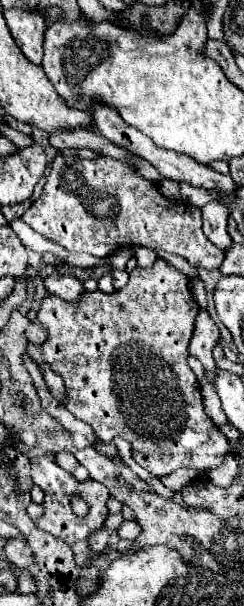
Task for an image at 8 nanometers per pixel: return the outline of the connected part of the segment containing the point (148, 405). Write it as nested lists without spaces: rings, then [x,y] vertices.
[[[156,259],[156,263],[152,267],[136,267],[134,271],[130,271],[130,281],[124,289],[120,289],[118,293],[102,293],[100,289],[98,291],[92,291],[92,293],[84,293],[84,297],[80,299],[80,303],[68,303],[60,297],[46,297],[42,301],[42,307],[38,311],[38,323],[46,329],[48,337],[44,343],[40,345],[32,345],[28,343],[26,351],[28,355],[36,361],[36,363],[50,363],[52,369],[56,373],[60,373],[64,377],[64,383],[66,383],[66,393],[68,393],[68,405],[66,409],[80,421],[88,423],[94,433],[98,435],[98,439],[102,443],[108,443],[112,441],[114,437],[122,437],[126,441],[130,441],[132,445],[132,455],[134,455],[134,461],[144,467],[146,471],[150,471],[152,475],[156,477],[162,477],[162,475],[168,475],[172,471],[176,471],[178,467],[192,467],[192,469],[198,469],[198,471],[210,471],[210,469],[216,469],[220,467],[222,463],[222,457],[224,453],[228,451],[228,441],[226,437],[222,435],[222,431],[208,419],[208,415],[204,413],[204,407],[202,407],[202,395],[200,395],[200,385],[198,385],[198,379],[194,375],[194,371],[188,367],[188,343],[190,343],[190,337],[192,337],[192,331],[194,331],[194,319],[200,311],[198,303],[192,299],[192,293],[190,293],[190,279],[180,273],[176,267],[172,267],[168,261],[164,259]]]

